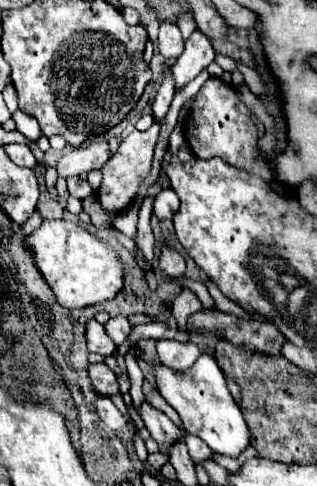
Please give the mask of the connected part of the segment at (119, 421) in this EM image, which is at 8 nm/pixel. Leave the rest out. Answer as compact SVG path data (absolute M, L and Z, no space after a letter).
M97 398L95 402L95 412L97 416L103 420L105 426L109 426L111 430L123 430L127 420L121 414L121 410L109 400L109 398Z

